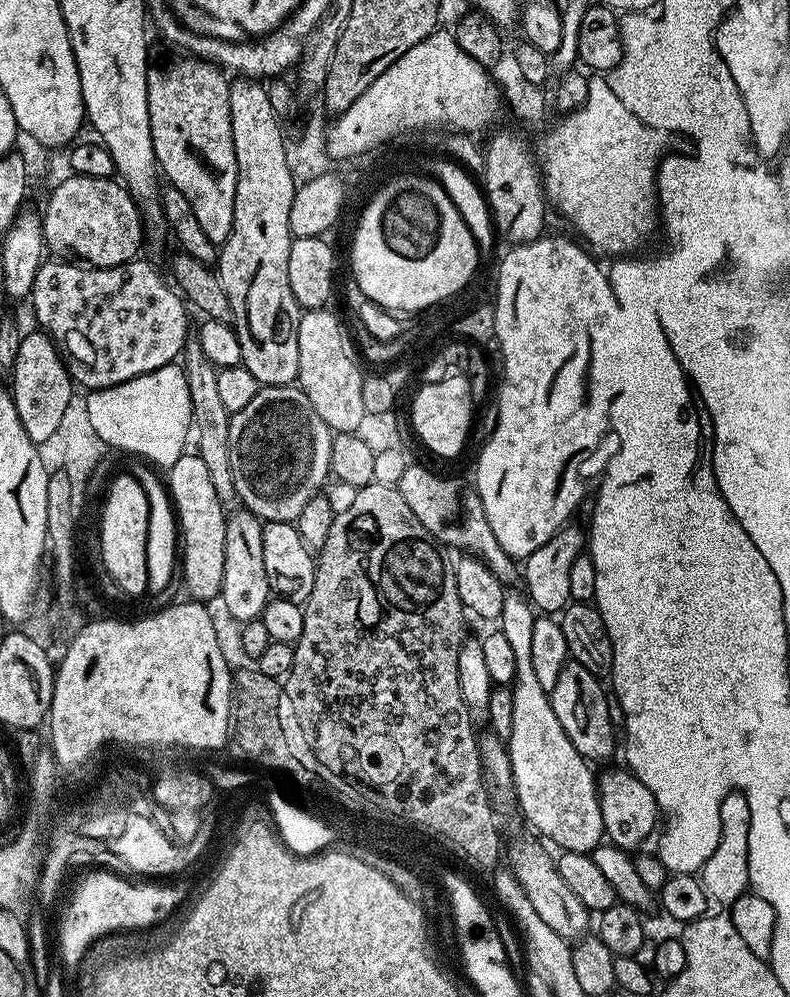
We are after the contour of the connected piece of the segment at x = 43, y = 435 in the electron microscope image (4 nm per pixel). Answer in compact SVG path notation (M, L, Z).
M37 330L24 337L22 346L18 346L18 358L12 367L10 379L12 401L18 410L18 418L22 418L26 434L30 434L37 445L45 442L61 423L62 414L74 393L69 365L62 359L61 349L47 332Z

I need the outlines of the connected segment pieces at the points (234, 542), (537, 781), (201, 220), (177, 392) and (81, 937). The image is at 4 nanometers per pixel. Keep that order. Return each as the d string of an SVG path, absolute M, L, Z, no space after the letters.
M239 510L227 517L224 569L219 599L237 622L263 617L270 599L266 565L262 562L262 530L264 524L247 510Z
M512 591L505 595L498 630L510 641L516 663L516 678L511 685L514 726L506 742L516 791L515 803L518 811L544 837L556 844L557 849L590 854L605 839L598 780L588 769L591 768L589 761L574 750L574 742L570 742L566 730L562 730L562 722L558 722L558 714L554 714L550 693L542 690L534 675L530 646L536 618L537 613L527 595L520 593L519 596Z
M203 58L180 59L184 60L168 60L157 68L155 65L148 69L148 109L154 154L163 179L186 196L203 233L219 246L230 238L234 226L234 194L238 186L238 166L230 126L230 80L217 65Z
M179 363L150 370L150 374L130 378L130 382L122 382L116 388L97 391L95 396L100 407L94 412L96 430L109 449L121 448L124 452L133 452L141 456L141 461L160 470L172 468L174 462L185 455L184 443L188 440L188 432L190 436L193 431L193 420L190 386Z
M94 872L82 884L82 904L72 904L62 918L58 934L60 956L66 967L77 969L89 944L118 931L142 932L156 922L166 920L177 908L164 908L164 884L134 884L112 872Z

